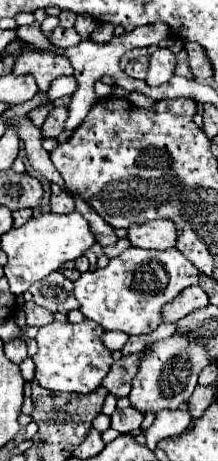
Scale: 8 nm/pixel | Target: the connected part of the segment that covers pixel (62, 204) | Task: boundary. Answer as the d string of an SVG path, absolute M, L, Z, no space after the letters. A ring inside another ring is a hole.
M51 184L51 212L55 214L69 214L75 210L75 204L73 204L73 198L63 192L57 184Z

